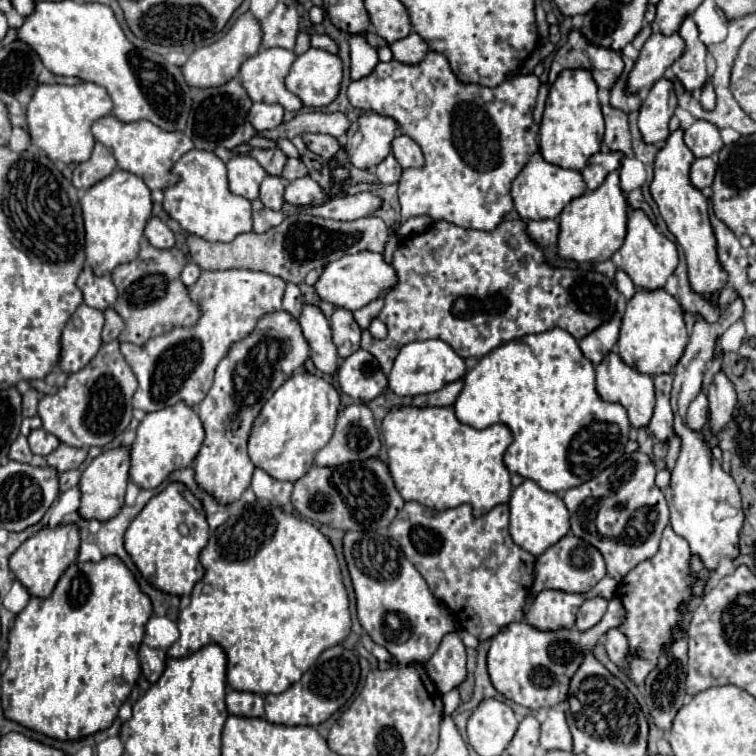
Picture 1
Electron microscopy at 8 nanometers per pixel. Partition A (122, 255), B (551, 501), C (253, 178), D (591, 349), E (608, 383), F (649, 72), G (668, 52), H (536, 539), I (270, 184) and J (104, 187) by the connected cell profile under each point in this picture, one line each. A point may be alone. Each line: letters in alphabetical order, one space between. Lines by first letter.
A J
B H
C
D
E
F G
I

